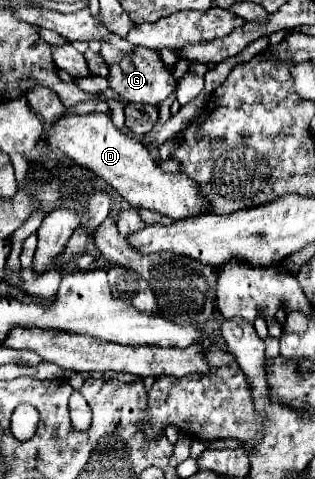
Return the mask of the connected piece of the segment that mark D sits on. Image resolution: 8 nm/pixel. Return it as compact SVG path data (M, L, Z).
M70 114L58 118L48 130L48 142L66 156L104 178L134 208L156 210L172 220L184 220L210 212L210 202L202 196L200 186L182 172L168 174L150 156L144 144L118 130L106 114Z

